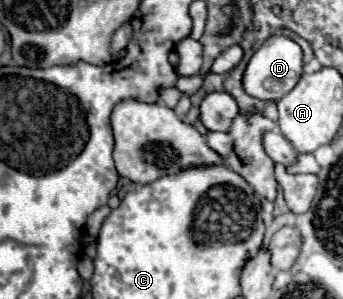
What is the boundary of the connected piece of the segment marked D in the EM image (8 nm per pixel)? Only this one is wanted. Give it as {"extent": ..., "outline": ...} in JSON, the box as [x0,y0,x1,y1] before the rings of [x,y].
{"extent":[244,36,302,100],"outline":[[[270,36],[264,40],[264,44],[256,50],[256,54],[250,58],[246,72],[244,72],[244,90],[260,100],[280,100],[284,94],[288,94],[300,80],[302,74],[302,48],[286,36]]]}

